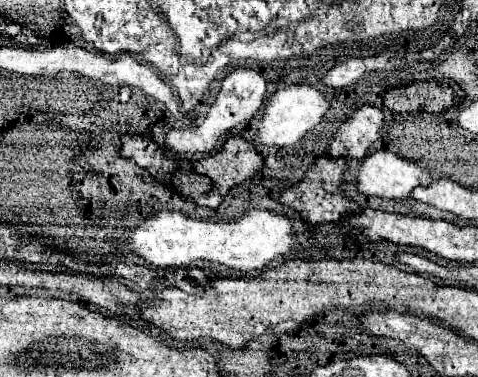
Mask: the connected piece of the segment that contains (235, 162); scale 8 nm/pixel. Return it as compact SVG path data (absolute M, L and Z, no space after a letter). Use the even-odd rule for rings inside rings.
M242 137L226 139L224 147L218 153L212 153L204 159L198 159L194 165L196 173L202 173L212 179L212 189L208 195L194 199L196 205L218 207L222 197L238 183L252 177L262 169L262 155L254 149L252 143Z

